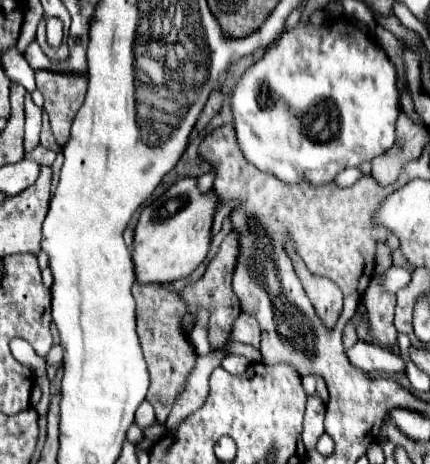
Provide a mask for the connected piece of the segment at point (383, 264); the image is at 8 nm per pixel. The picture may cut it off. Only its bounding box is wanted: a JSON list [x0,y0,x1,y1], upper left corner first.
[374,243,392,275]

